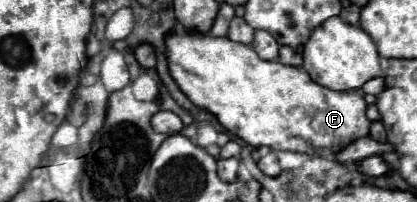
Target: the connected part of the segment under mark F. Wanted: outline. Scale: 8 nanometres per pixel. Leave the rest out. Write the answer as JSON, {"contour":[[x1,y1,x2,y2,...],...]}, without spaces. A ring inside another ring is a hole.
{"contour":[[170,32,164,38,168,70,178,84,178,88,190,98,194,106,210,112,216,120,230,130,234,136,242,138,246,144,258,148,268,146,272,150,290,150,310,156,326,156,340,152,350,142,368,136,370,122,366,118,366,102,356,92,334,92,330,88,318,86,302,68,284,66,278,60,262,60,254,54,252,46,232,42,226,36,208,36,200,32]]}

